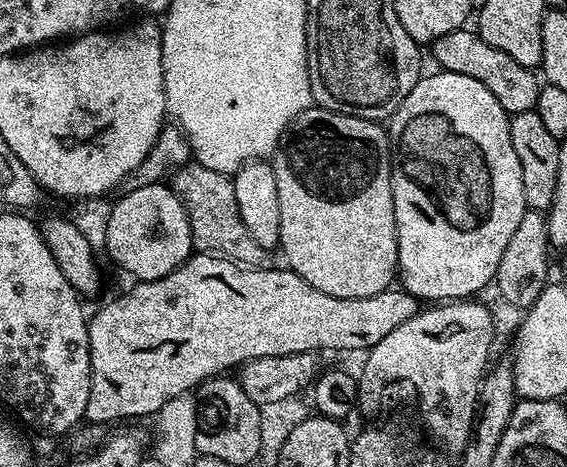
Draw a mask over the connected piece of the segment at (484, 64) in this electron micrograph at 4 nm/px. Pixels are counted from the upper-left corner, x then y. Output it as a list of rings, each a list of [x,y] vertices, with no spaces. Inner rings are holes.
[[[466,27],[437,38],[430,45],[429,52],[436,60],[438,67],[453,74],[469,74],[469,78],[477,78],[481,86],[485,86],[501,102],[501,106],[509,114],[530,112],[537,102],[537,94],[541,87],[541,80],[532,69],[521,66],[521,62],[509,58],[505,50],[497,50],[497,46],[489,46],[485,38],[481,38],[478,31],[467,32]]]

